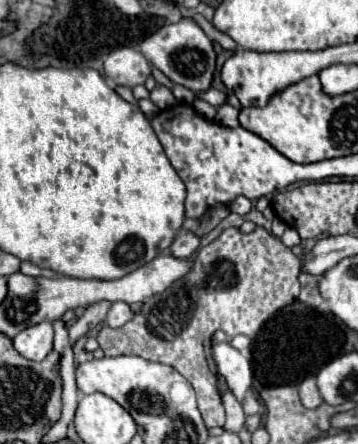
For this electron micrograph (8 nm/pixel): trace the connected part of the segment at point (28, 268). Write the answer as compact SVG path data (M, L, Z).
M27 261L21 263L21 269L19 269L19 271L25 273L25 275L33 275L33 277L37 277L37 275L43 275L43 277L55 277L55 273L51 273L49 269L41 269L41 267L37 267L37 265L33 265L33 263L27 263Z

